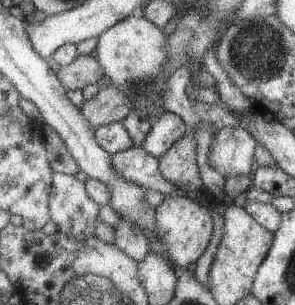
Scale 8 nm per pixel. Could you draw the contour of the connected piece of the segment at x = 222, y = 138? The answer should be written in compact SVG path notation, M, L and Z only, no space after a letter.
M240 127L216 130L210 143L209 165L223 176L251 175L256 141Z

